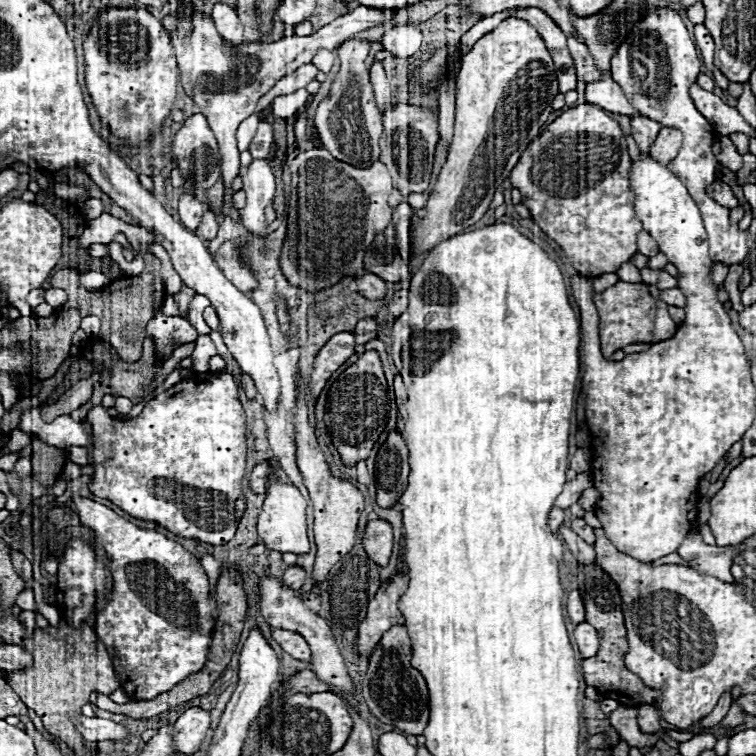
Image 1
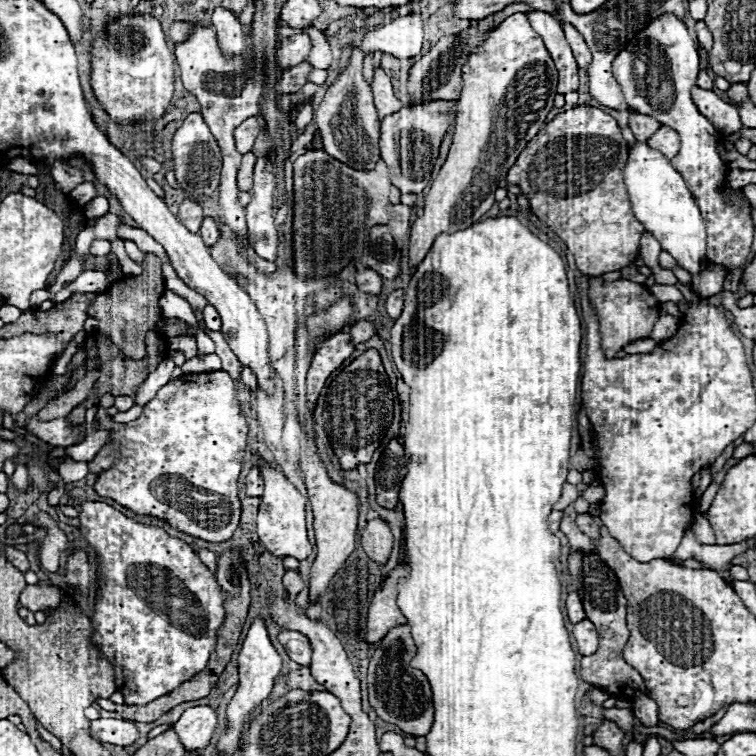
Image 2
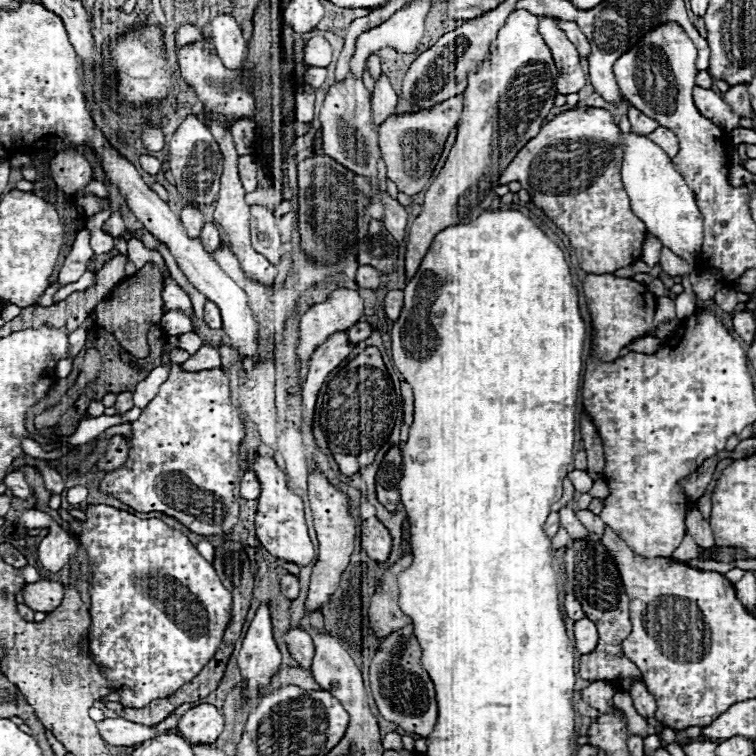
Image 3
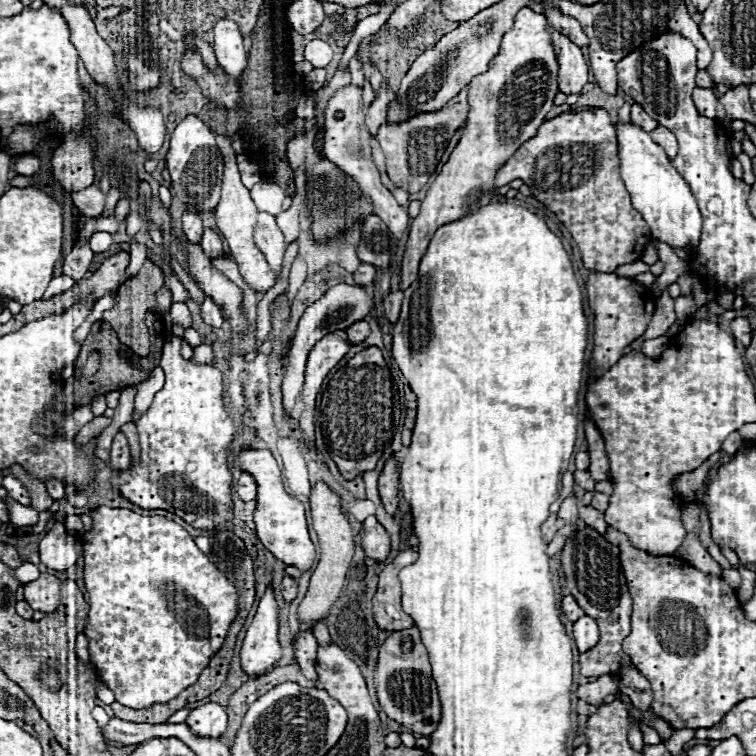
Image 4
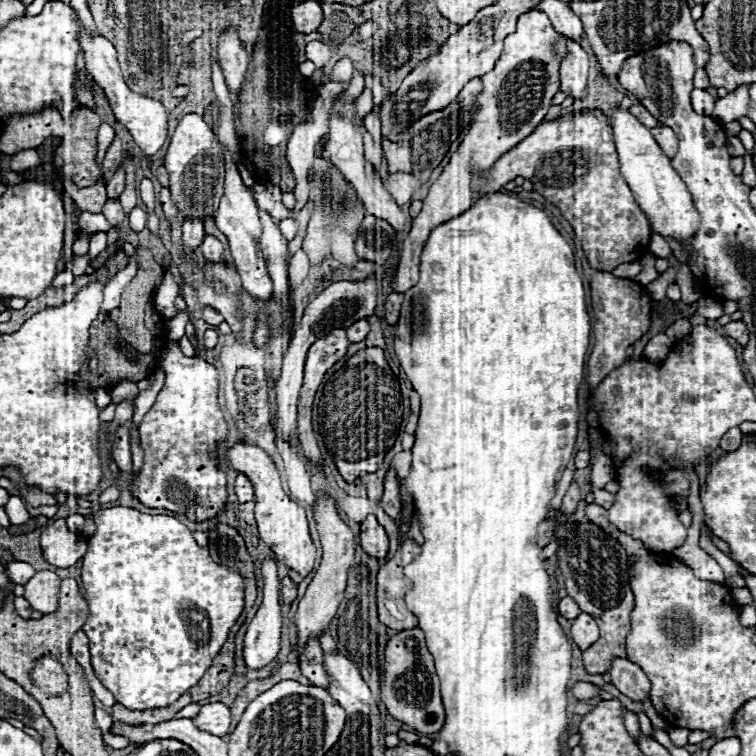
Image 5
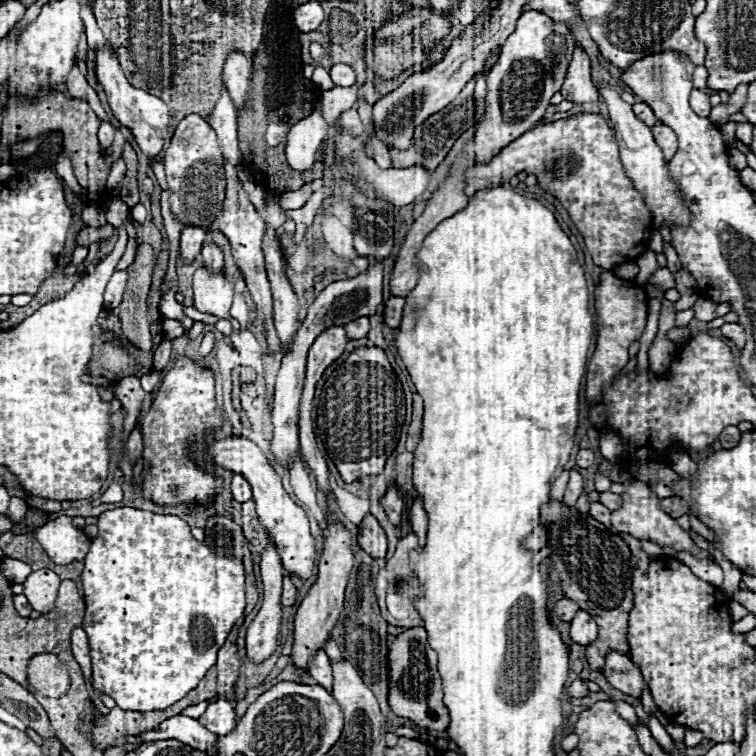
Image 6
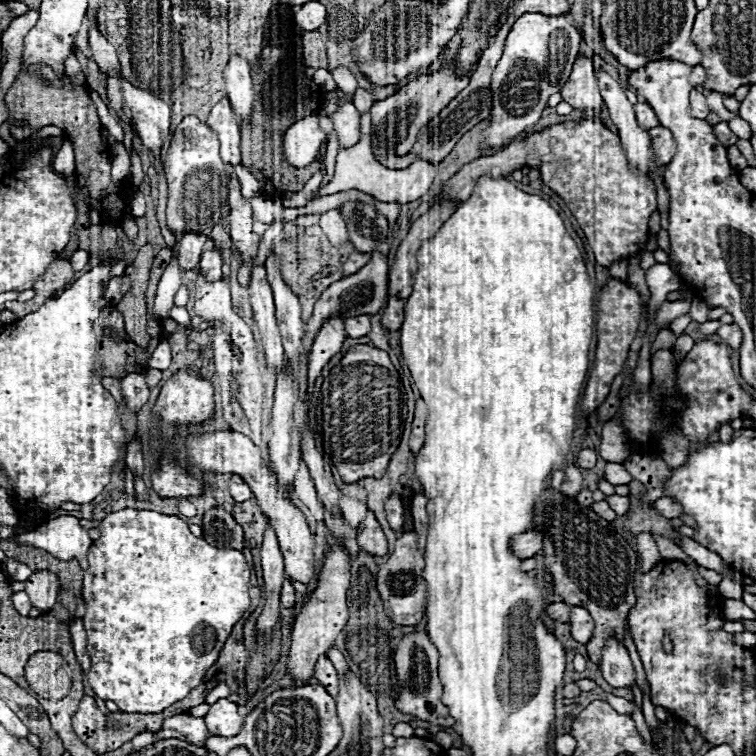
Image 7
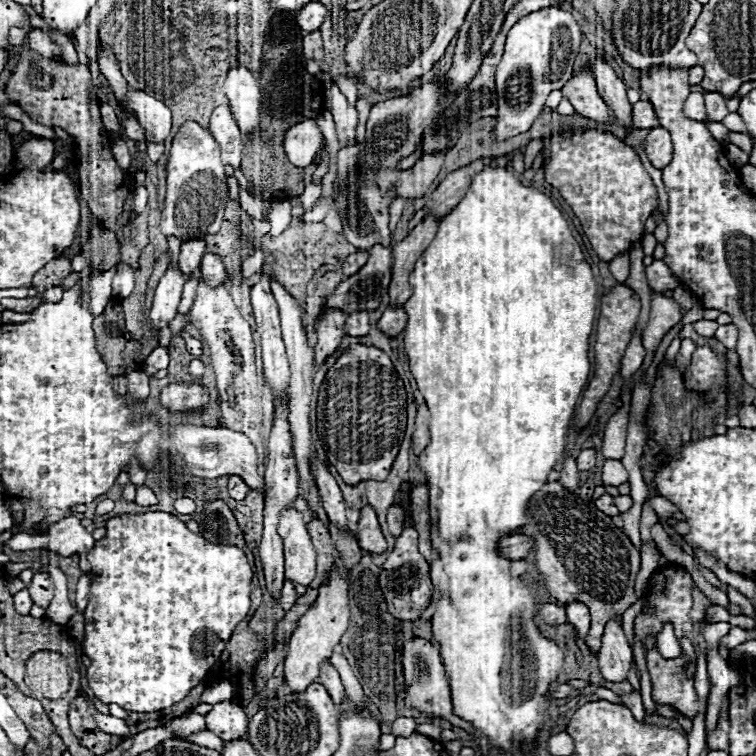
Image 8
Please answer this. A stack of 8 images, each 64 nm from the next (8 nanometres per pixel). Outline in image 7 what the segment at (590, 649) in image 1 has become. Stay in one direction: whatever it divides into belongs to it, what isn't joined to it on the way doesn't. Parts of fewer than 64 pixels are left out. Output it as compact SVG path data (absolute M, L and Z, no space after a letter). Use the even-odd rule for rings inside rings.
M574 606L570 612L570 626L572 626L572 638L580 644L586 644L594 630L594 620L590 618L588 610L582 606Z

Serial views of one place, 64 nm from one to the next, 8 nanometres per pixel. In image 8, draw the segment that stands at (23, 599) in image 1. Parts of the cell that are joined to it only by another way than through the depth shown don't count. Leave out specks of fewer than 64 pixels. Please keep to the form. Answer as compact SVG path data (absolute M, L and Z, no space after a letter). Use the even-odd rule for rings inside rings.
M34 574L28 590L30 590L30 596L32 596L34 604L38 604L42 608L48 608L50 600L54 596L54 586L52 586L48 574Z

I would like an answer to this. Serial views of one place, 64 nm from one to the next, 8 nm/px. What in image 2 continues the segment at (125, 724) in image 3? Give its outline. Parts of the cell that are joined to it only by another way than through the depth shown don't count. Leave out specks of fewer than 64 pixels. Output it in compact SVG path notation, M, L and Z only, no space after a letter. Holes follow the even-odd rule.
M98 718L98 720L92 720L92 736L114 746L130 746L144 734L136 728L136 722Z

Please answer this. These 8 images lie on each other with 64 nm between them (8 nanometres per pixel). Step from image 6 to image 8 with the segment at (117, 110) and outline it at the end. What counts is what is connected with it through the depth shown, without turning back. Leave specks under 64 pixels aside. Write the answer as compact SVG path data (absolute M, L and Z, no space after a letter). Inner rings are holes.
M128 88L126 108L138 116L148 142L162 142L168 136L172 126L172 112L164 102L148 96L142 90Z

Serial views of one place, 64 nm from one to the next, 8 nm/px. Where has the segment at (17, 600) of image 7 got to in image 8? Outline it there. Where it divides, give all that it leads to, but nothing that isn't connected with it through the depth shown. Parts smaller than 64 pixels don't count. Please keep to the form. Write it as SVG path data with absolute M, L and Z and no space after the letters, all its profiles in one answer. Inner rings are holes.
M20 590L14 594L14 606L20 614L30 614L30 606L32 606L32 598L28 594L28 590Z

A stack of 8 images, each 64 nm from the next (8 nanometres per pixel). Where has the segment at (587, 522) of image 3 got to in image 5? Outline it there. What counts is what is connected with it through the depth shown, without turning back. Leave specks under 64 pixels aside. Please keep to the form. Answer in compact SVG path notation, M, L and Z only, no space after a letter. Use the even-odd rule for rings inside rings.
M588 504L586 506L586 516L590 520L594 520L594 524L602 524L602 528L608 528L610 522L608 522L608 510L598 506L598 504Z

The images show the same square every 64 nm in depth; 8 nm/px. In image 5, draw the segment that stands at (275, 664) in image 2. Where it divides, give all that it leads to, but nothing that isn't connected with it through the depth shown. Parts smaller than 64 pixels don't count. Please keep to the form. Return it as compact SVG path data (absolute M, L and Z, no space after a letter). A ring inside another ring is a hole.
M266 558L262 562L262 578L264 578L264 598L262 604L252 618L246 638L244 638L244 662L248 668L262 668L270 664L280 652L280 628L282 628L282 614L280 614L280 578L278 566L274 558Z

